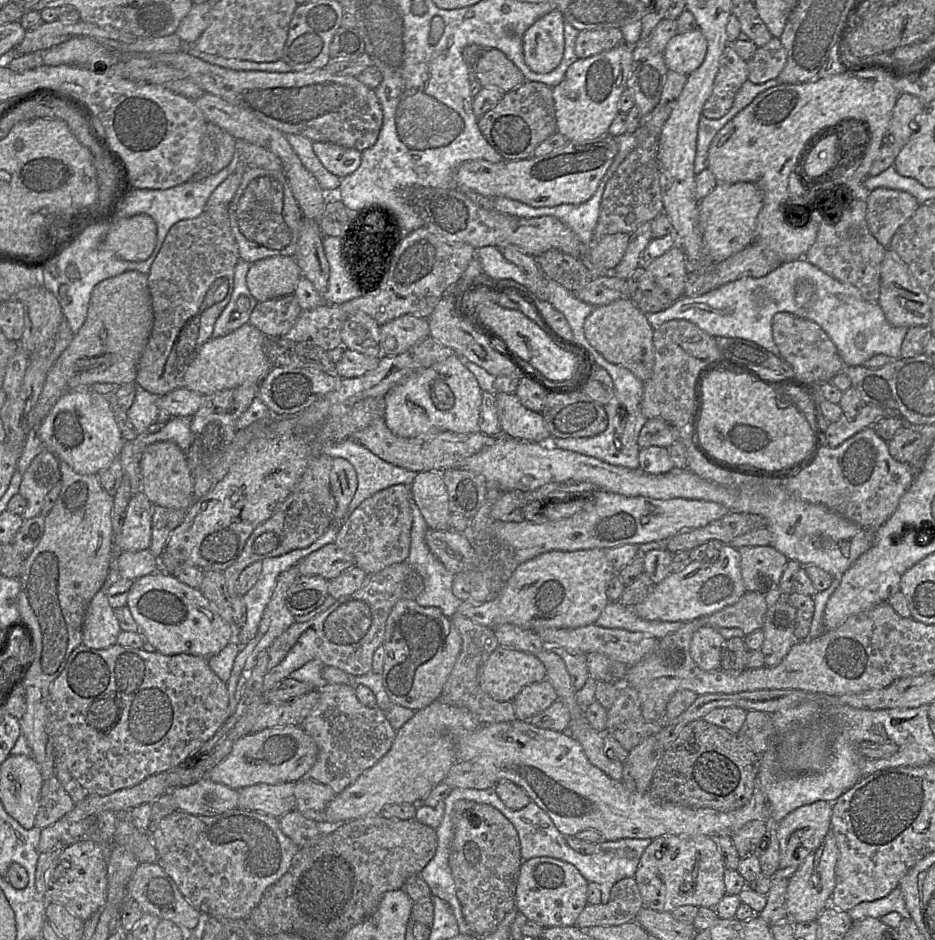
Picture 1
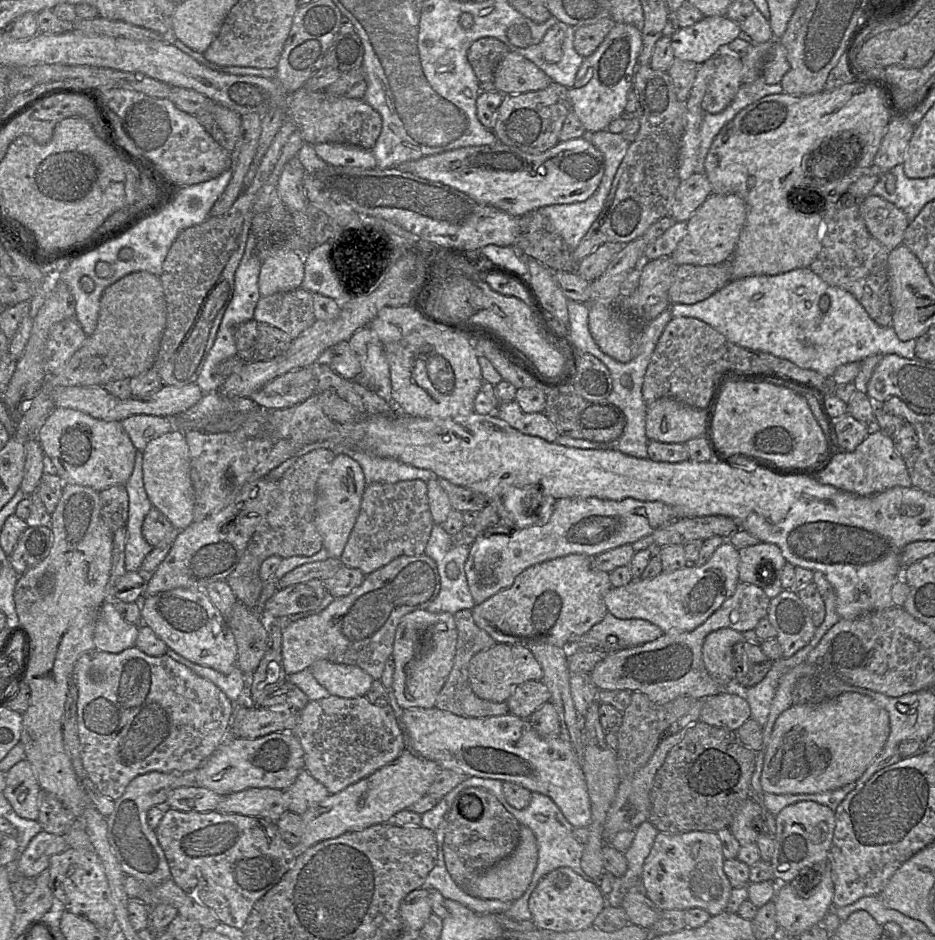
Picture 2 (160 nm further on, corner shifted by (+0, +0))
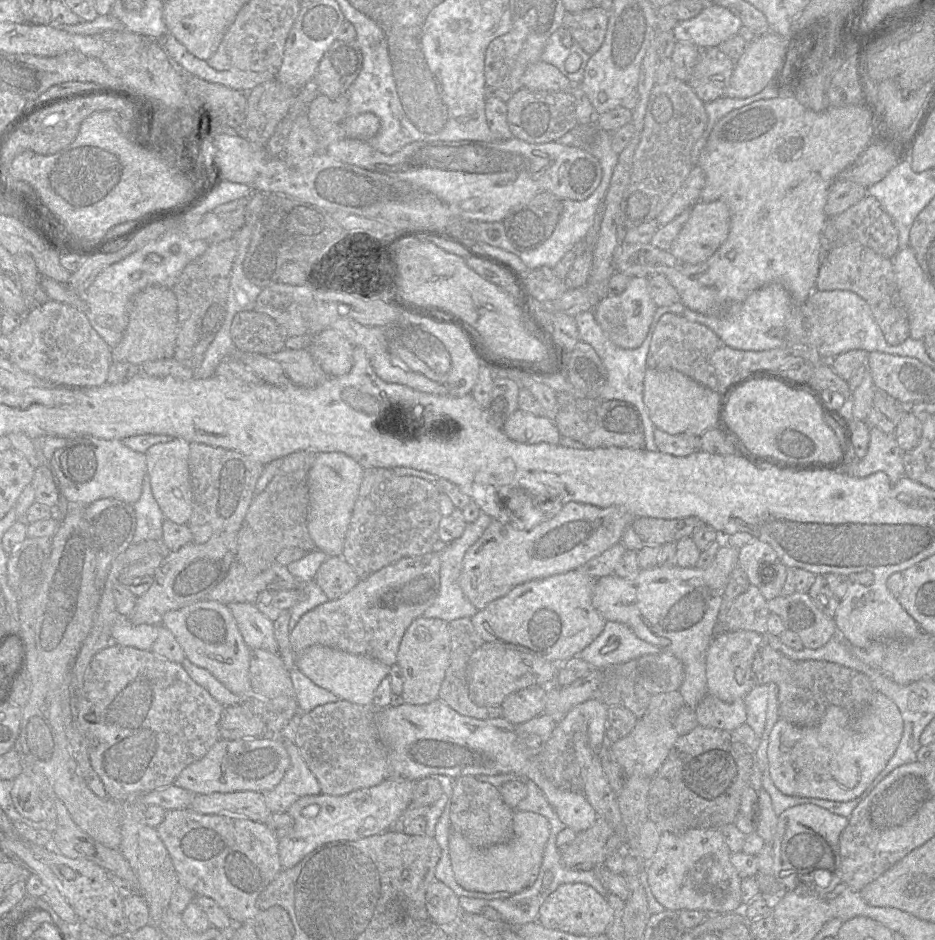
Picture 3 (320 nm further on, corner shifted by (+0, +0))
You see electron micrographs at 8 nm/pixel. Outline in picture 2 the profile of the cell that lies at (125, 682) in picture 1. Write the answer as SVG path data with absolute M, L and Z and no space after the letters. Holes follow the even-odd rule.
M136 646L127 648L120 653L108 653L96 648L83 652L74 665L72 681L76 684L78 690L77 726L80 743L79 752L83 767L88 778L95 784L99 792L114 801L123 795L128 784L138 775L152 771L185 773L198 769L221 745L223 738L226 736L226 730L235 705L219 687L197 675L184 664L177 662L166 654L150 656Z

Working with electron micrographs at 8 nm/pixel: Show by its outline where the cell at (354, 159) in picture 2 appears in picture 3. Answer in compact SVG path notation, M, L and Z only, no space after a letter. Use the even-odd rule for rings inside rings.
M512 137L511 139L508 139L508 140L494 140L492 142L481 142L481 141L457 141L457 142L442 142L442 141L437 141L437 142L422 142L422 141L418 141L418 142L413 142L413 143L410 143L408 145L406 145L405 147L403 147L401 150L399 150L398 152L392 154L392 155L384 155L378 151L376 151L372 146L370 146L370 144L368 142L365 142L365 141L361 141L361 140L356 140L356 139L348 139L348 138L344 138L344 139L341 139L341 140L338 140L338 141L335 141L333 142L332 144L330 144L326 151L320 151L320 152L325 152L327 153L328 155L344 162L344 163L347 163L347 164L351 164L351 165L354 165L354 166L357 166L357 167L360 167L362 169L366 169L366 170L369 170L369 171L375 171L375 172L380 172L380 173L384 173L384 174L388 174L392 177L396 177L402 181L406 181L408 183L411 183L411 184L414 184L414 185L417 185L427 191L429 191L430 193L432 193L433 195L435 195L437 198L439 198L441 201L443 201L444 203L446 203L454 212L456 212L459 216L461 216L464 220L466 221L473 221L473 222L502 222L506 217L507 215L516 207L518 206L523 206L525 204L527 204L530 200L532 200L536 195L542 193L542 192L549 192L553 195L555 195L556 197L558 197L559 199L561 200L574 200L574 201L583 201L585 199L587 199L596 189L597 187L599 186L600 182L601 182L601 179L602 179L602 169L601 169L601 166L600 166L600 163L599 161L597 160L597 158L593 155L591 155L588 151L584 150L583 148L581 147L577 147L577 146L565 146L565 145L561 145L561 144L558 144L556 142L550 142L550 143L545 143L545 144L530 144L530 143L527 143L527 142L524 142L522 140L519 140L519 139L516 139L514 137Z

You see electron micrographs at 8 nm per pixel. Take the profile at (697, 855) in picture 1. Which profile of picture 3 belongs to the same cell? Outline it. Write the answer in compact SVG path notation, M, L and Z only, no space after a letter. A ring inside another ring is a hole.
M690 829L680 834L661 833L656 853L646 865L647 879L656 900L666 910L702 910L708 914L726 914L742 911L741 901L742 878L732 865L731 851L725 842L721 830Z

